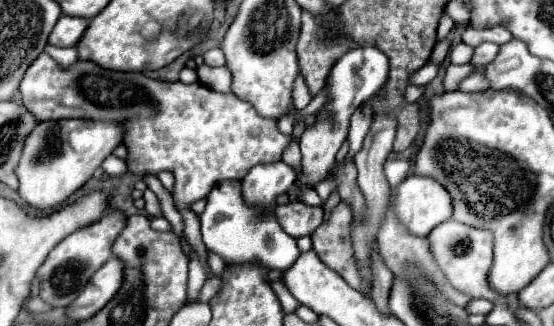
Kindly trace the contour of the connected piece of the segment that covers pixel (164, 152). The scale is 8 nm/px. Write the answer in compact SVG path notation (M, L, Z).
M46 52L30 64L26 70L22 82L20 82L20 94L26 104L34 112L38 120L50 120L50 118L92 118L92 120L116 120L124 122L126 134L124 134L124 146L128 148L128 168L132 172L142 174L158 174L162 170L172 170L175 176L173 189L173 201L176 210L182 214L184 220L184 236L198 250L202 260L206 260L206 246L202 244L200 232L198 232L198 214L190 210L190 206L206 198L214 184L226 178L242 180L246 172L256 164L266 162L278 162L282 158L284 148L290 144L292 136L282 134L278 130L276 120L266 120L254 112L252 104L238 100L238 96L222 94L216 90L210 90L208 86L196 84L182 84L182 82L160 82L146 78L140 72L112 72L96 66L94 62L78 60L72 68L62 70Z

